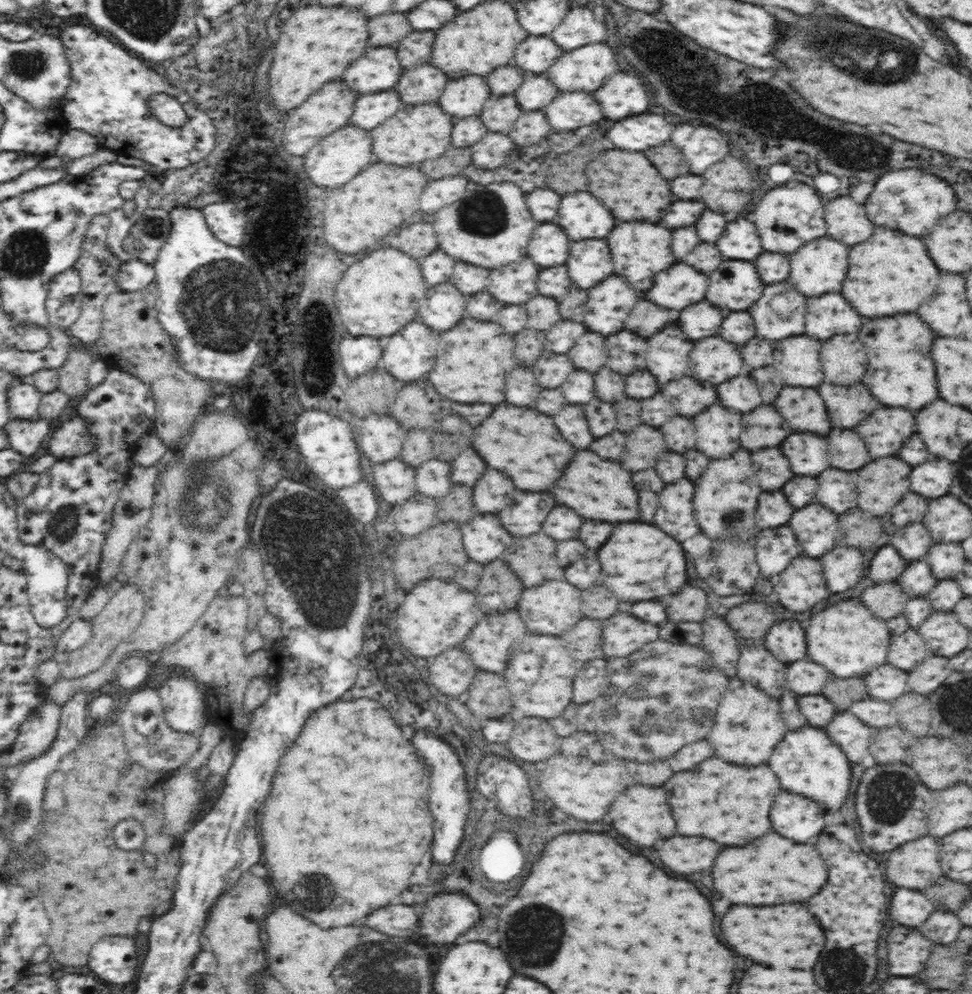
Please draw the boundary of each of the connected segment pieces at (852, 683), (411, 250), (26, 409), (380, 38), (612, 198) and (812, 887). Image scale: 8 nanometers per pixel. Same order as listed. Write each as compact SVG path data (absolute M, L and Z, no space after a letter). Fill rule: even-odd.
M832 678L822 688L822 694L830 698L838 710L848 710L852 702L866 696L866 686L862 678Z
M424 222L400 230L398 240L400 240L400 250L404 250L410 256L428 256L438 248L436 232L432 224L424 224Z
M16 379L7 391L10 414L14 418L34 419L39 414L42 395L30 380Z
M400 12L376 16L368 22L368 26L370 26L370 44L374 46L390 46L394 42L400 42L404 36L412 32L406 14Z
M608 150L600 154L600 160L592 164L592 172L588 172L592 182L590 190L596 190L598 200L602 200L614 218L628 222L628 220L640 220L640 222L652 222L658 224L662 216L668 212L666 208L678 200L670 192L670 184L658 174L658 170L650 164L650 160L642 152L624 152L624 150ZM600 172L602 180L610 180L608 184L600 184ZM616 174L616 178L614 178Z
M772 832L754 840L752 846L722 850L712 866L712 878L716 890L732 904L772 906L782 902L802 902L818 894L828 880L828 872L814 846L796 844Z

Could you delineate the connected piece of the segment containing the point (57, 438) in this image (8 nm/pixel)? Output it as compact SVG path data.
M76 416L54 430L52 438L48 440L48 450L55 456L57 463L94 450L96 441L87 429L88 422Z

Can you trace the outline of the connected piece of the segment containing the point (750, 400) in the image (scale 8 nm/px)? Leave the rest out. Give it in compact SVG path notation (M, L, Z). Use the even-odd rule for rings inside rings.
M736 376L718 386L718 398L726 408L734 408L740 412L752 412L762 404L758 386L748 376Z

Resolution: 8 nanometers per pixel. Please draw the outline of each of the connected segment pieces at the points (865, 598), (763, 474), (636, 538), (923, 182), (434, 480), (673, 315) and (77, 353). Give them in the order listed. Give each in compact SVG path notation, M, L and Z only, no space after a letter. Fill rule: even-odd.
M886 582L886 584L866 588L860 600L868 606L868 610L872 610L872 614L888 620L902 612L902 608L908 602L908 596L902 592L900 586Z
M778 448L754 452L752 462L762 490L778 490L792 478L790 462Z
M624 522L624 524L614 526L614 532L612 532L610 540L598 552L598 560L602 564L604 584L608 588L612 588L616 592L616 596L624 598L626 602L660 600L660 596L674 594L674 592L678 592L680 586L684 586L686 558L684 558L682 546L674 538L670 538L668 534L664 534L660 528L650 526L650 524ZM672 566L678 568L678 572L664 572L662 570L662 568L668 570ZM632 568L634 568L634 576L632 576ZM636 570L644 572L644 576L636 574Z
M892 170L886 172L874 186L874 192L866 200L868 218L876 226L888 226L912 236L926 236L934 224L956 210L954 190L948 182L932 176L924 170Z
M442 460L423 462L422 466L415 468L415 472L418 490L426 496L432 496L432 494L434 494L434 498L444 496L452 486L450 464L442 462Z
M642 298L632 308L630 320L624 324L624 328L648 338L648 336L660 332L668 322L676 322L676 320L678 320L678 310L660 308L660 306L652 304L650 300Z
M71 349L64 364L58 368L57 390L66 393L70 399L80 399L89 392L89 368L95 359L78 349Z

